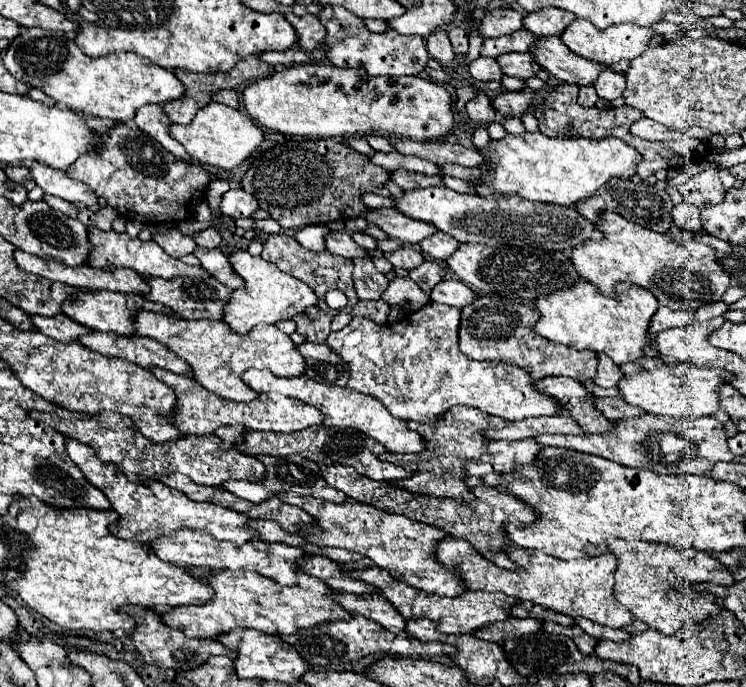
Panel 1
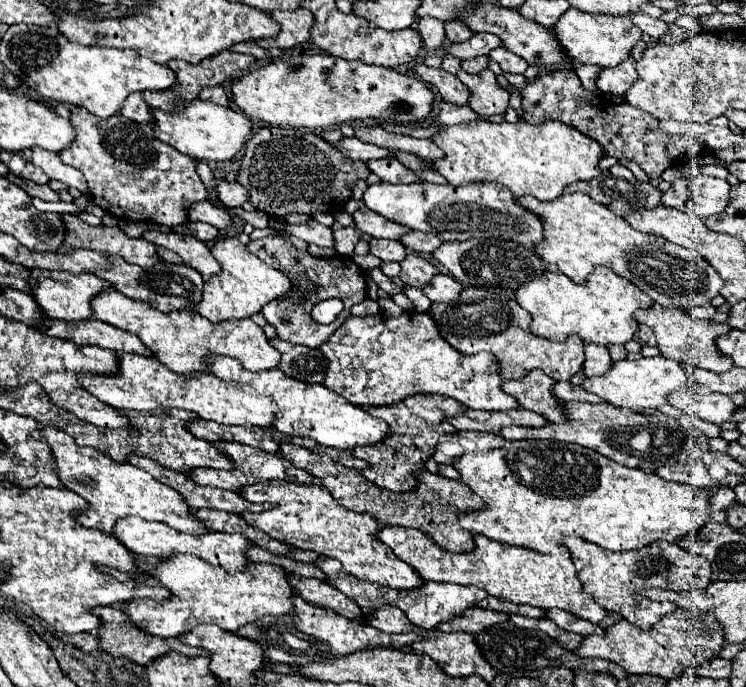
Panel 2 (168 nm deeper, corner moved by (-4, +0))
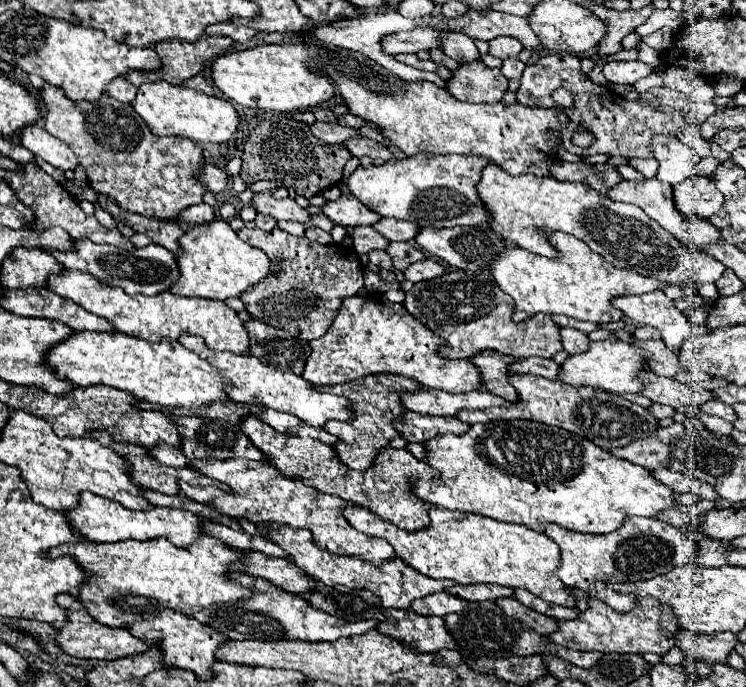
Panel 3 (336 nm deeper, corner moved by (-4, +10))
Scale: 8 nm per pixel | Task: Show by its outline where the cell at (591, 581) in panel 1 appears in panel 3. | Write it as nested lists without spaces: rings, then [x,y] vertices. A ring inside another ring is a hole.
[[[353,504],[345,508],[345,518],[353,528],[369,536],[387,540],[405,564],[431,578],[449,578],[457,584],[499,584],[515,590],[523,588],[549,604],[559,604],[567,608],[577,606],[573,590],[565,586],[557,576],[561,550],[557,548],[555,540],[549,540],[549,536],[543,536],[519,524],[497,522],[493,518],[483,518],[469,512],[433,508],[429,516],[429,528],[409,534],[369,512],[367,508],[359,508]]]

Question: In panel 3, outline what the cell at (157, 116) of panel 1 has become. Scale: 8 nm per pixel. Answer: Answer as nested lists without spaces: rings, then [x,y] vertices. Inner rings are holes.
[[[115,78],[109,86],[107,86],[107,94],[115,100],[121,100],[121,102],[129,102],[133,104],[135,100],[135,94],[137,94],[137,88],[127,80],[127,78]]]

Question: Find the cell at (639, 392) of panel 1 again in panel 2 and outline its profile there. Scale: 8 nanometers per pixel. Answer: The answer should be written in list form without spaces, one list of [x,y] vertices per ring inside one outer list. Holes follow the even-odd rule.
[[[665,356],[655,358],[639,358],[639,360],[617,360],[611,362],[611,368],[603,376],[585,378],[583,388],[591,394],[597,394],[601,400],[605,400],[611,406],[617,408],[629,408],[633,412],[653,412],[659,406],[665,404],[665,398],[669,392],[677,390],[679,386],[685,386],[685,370],[681,362],[669,360]]]

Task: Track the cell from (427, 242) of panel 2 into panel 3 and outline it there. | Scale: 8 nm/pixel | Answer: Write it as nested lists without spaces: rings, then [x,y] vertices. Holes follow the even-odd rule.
[[[381,218],[373,228],[381,232],[387,240],[403,240],[403,242],[413,242],[419,232],[419,228],[413,222],[397,218]]]

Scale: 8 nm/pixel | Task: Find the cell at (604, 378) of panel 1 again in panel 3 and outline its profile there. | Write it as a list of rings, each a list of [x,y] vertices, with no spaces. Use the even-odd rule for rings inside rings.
[[[563,328],[561,332],[563,336],[563,348],[567,354],[581,354],[589,348],[589,336],[581,330],[573,330],[573,328]]]

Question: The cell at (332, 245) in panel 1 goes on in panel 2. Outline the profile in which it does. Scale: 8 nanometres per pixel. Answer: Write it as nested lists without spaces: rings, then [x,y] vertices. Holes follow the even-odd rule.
[[[303,222],[303,224],[285,224],[283,230],[295,238],[301,238],[309,244],[317,244],[317,246],[325,246],[331,248],[333,246],[333,234],[331,228],[319,224],[319,222]]]

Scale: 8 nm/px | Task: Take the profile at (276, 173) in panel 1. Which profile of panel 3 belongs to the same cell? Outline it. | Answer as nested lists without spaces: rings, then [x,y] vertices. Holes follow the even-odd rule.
[[[293,116],[269,118],[263,120],[245,142],[241,156],[241,178],[245,184],[259,180],[277,180],[297,196],[311,198],[341,182],[343,168],[349,158],[351,152],[343,144],[325,144],[323,140],[317,140],[309,132],[309,126],[305,122],[299,122]]]

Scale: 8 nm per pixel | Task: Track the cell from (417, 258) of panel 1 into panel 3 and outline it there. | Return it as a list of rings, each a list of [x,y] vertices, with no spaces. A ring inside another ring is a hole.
[[[357,226],[351,240],[357,254],[369,254],[371,250],[385,250],[389,246],[389,240],[385,240],[373,226]]]

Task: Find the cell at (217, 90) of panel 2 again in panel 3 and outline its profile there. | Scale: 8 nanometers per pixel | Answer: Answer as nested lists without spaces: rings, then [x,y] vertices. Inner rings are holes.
[[[201,74],[193,76],[193,80],[187,80],[187,82],[185,82],[185,86],[187,86],[187,88],[195,88],[195,90],[199,90],[199,92],[207,94],[207,96],[213,96],[213,94],[215,94],[213,86],[211,86],[211,84],[201,76]]]

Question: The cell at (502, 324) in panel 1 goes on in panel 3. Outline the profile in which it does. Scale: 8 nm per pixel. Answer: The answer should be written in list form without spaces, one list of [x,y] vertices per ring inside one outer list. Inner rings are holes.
[[[453,270],[437,280],[417,282],[413,290],[407,292],[405,308],[447,342],[447,346],[441,348],[441,354],[445,358],[469,360],[483,350],[497,350],[513,358],[553,358],[563,350],[559,334],[561,328],[551,320],[549,314],[537,314],[521,324],[511,320],[515,312],[513,300],[509,300],[509,296],[505,296],[505,292],[497,288],[497,282],[493,280],[489,270]]]

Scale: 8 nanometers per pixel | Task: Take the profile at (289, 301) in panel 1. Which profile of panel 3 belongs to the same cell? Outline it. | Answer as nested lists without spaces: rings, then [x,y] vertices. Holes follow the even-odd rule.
[[[221,218],[191,228],[179,242],[183,248],[183,252],[177,256],[181,278],[177,284],[173,284],[171,290],[179,296],[199,296],[213,300],[239,298],[247,288],[259,284],[271,272],[269,256],[263,250],[245,244]]]

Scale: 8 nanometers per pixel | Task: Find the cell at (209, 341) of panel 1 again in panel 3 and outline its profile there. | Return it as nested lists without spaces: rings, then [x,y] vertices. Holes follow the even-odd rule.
[[[65,270],[59,276],[49,276],[47,286],[63,298],[73,300],[85,310],[107,318],[119,332],[137,336],[149,342],[161,340],[179,340],[181,334],[195,334],[205,338],[207,346],[217,352],[233,352],[247,354],[249,352],[249,332],[245,332],[245,324],[235,310],[231,310],[221,300],[205,300],[205,298],[185,298],[171,292],[161,292],[157,296],[129,296],[121,288],[107,286],[95,276],[89,276],[79,270]]]

